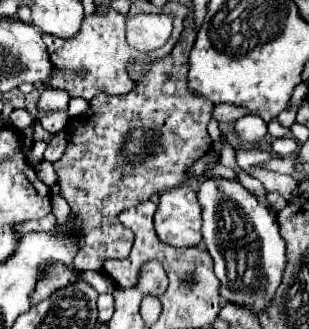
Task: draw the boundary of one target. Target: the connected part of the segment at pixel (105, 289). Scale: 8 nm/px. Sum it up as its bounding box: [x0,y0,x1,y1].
[80,271,116,294]

